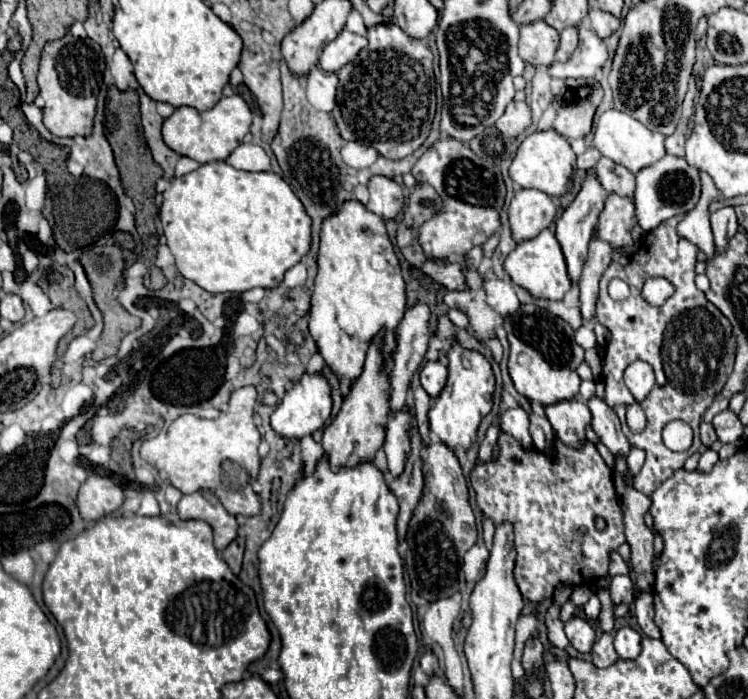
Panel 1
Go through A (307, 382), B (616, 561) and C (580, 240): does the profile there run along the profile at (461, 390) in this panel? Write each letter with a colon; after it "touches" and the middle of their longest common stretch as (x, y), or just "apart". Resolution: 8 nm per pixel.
A: apart
B: apart
C: apart

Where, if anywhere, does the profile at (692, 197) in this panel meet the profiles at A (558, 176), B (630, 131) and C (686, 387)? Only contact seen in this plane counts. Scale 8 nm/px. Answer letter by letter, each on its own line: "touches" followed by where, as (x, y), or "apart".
A: apart
B: touches (651, 164)
C: touches (663, 221)

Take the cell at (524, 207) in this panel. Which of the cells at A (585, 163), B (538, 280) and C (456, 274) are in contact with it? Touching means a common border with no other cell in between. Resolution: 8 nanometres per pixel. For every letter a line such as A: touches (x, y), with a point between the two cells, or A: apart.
A: apart
B: touches (535, 236)
C: apart

